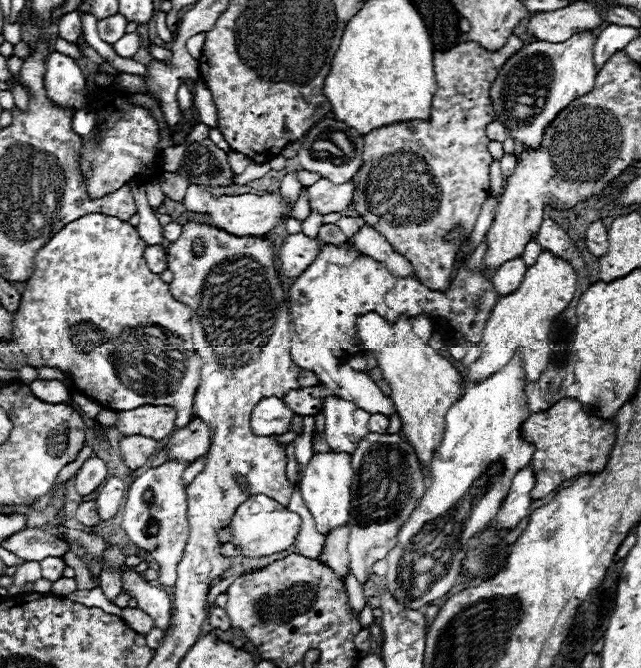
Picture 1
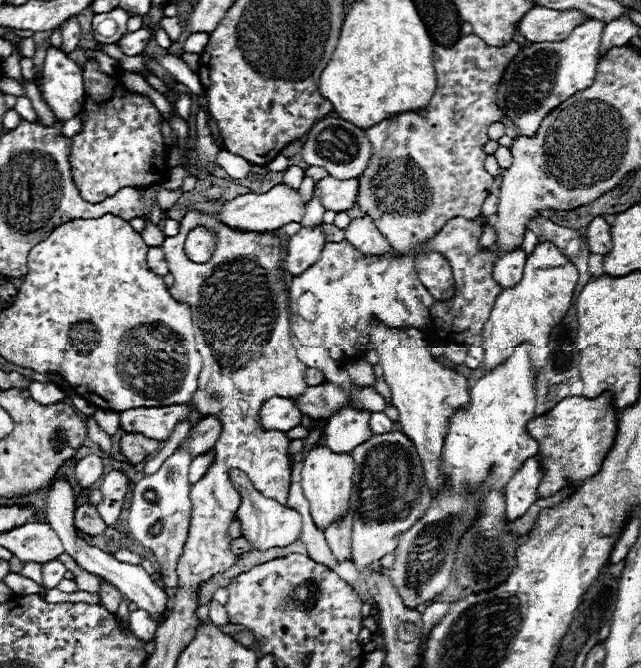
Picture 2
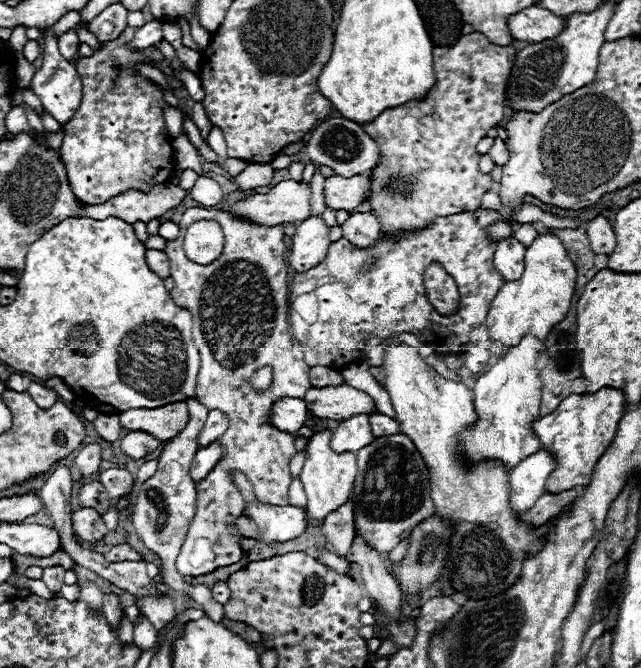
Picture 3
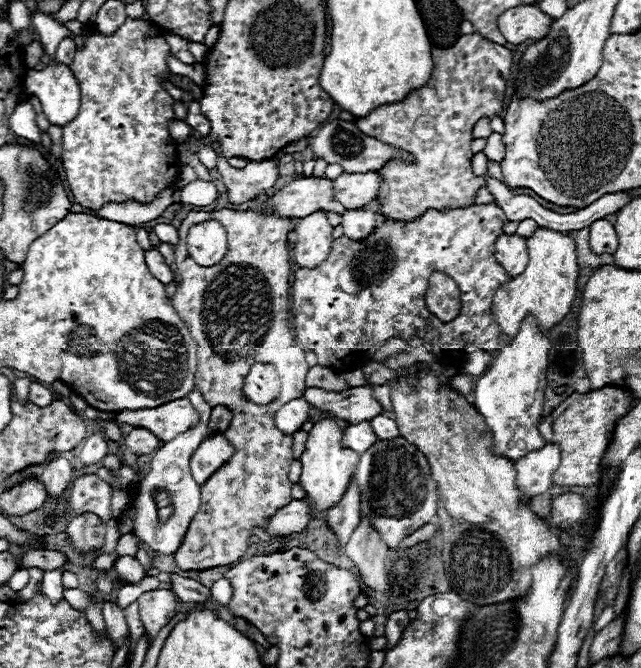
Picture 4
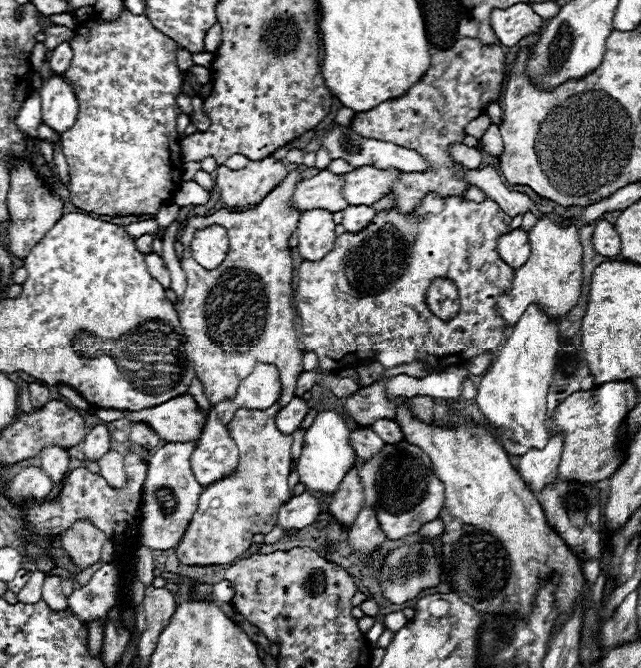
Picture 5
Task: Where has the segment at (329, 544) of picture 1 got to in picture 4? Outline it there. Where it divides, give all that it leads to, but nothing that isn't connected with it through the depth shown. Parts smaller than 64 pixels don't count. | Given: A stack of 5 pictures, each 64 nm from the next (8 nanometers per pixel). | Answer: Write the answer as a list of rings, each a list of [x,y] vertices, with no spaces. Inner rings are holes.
[[[350,478],[350,486],[346,488],[346,494],[342,496],[342,500],[330,510],[326,510],[326,520],[330,528],[336,532],[340,544],[346,546],[350,534],[354,532],[360,520],[360,492],[354,478]]]

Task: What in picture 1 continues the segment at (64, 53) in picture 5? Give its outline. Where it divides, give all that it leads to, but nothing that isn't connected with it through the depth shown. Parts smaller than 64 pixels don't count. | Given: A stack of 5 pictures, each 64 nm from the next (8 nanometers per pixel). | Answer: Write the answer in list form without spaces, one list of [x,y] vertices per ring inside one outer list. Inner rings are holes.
[[[70,12],[58,20],[58,32],[66,42],[78,42],[82,28],[80,28],[80,18],[76,12]]]

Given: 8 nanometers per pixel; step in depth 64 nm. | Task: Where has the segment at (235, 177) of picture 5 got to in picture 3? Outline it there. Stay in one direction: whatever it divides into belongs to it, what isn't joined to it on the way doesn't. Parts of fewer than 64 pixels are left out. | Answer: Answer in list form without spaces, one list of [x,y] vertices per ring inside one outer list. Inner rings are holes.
[[[214,126],[212,130],[210,130],[210,134],[208,134],[208,146],[216,152],[216,156],[218,156],[218,160],[216,160],[216,164],[220,166],[220,168],[224,168],[224,160],[226,160],[226,156],[224,156],[224,136],[222,136],[222,132]],[[266,162],[266,164],[248,164],[244,172],[240,172],[238,176],[232,176],[232,182],[240,188],[238,192],[246,196],[254,188],[272,184],[272,178],[274,178],[272,162]]]

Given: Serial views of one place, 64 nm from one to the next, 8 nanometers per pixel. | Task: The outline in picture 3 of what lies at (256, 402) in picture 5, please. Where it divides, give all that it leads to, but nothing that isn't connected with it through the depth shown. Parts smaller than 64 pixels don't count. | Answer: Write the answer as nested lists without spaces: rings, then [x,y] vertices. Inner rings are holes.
[[[264,366],[262,370],[256,370],[250,376],[250,386],[254,386],[254,390],[268,390],[272,384],[272,370],[268,366]],[[220,410],[208,412],[206,424],[204,424],[202,432],[200,432],[200,448],[202,448],[202,446],[208,446],[208,444],[214,442],[214,440],[218,440],[218,438],[226,432],[226,426],[228,426],[226,414],[222,414]]]

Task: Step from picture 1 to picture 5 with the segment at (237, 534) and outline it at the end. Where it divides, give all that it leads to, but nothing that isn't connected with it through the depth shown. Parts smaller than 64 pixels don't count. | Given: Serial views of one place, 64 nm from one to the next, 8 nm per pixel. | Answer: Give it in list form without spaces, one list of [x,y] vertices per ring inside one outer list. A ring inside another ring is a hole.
[[[304,492],[300,496],[294,496],[288,504],[284,504],[278,512],[278,524],[284,530],[290,528],[304,528],[310,526],[322,510],[322,498],[312,496],[310,492]]]

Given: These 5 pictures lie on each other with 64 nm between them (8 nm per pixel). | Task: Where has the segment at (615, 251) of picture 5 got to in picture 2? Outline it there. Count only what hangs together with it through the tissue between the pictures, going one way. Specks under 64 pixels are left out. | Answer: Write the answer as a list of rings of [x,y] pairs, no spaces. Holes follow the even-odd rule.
[[[596,216],[586,228],[586,240],[592,254],[608,254],[612,250],[610,224],[602,216]]]

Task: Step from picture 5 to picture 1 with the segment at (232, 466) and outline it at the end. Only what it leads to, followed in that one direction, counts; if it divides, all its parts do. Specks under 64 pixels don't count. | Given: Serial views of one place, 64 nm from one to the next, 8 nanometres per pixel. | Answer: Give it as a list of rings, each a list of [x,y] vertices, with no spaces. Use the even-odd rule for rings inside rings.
[[[204,458],[194,460],[194,462],[192,462],[192,464],[190,464],[190,466],[184,470],[184,476],[182,476],[182,478],[184,478],[184,482],[186,482],[186,484],[194,482],[194,478],[196,478],[196,476],[202,472],[202,466],[204,466],[204,464],[206,464],[206,460],[204,460]]]

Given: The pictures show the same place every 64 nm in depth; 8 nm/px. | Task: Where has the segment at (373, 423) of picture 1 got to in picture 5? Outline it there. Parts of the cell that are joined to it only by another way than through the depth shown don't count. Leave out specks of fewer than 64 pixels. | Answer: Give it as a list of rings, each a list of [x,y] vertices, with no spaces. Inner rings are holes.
[[[380,418],[380,420],[376,420],[370,428],[382,438],[384,444],[394,444],[394,442],[402,442],[402,440],[404,440],[402,428],[400,428],[398,422],[394,422],[394,420]]]

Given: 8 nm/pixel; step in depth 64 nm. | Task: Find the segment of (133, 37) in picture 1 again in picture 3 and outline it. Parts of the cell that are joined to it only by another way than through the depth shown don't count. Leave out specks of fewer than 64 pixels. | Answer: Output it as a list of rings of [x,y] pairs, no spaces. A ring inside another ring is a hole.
[[[152,20],[136,32],[136,36],[132,40],[132,48],[146,48],[160,40],[162,40],[162,24],[158,20]]]

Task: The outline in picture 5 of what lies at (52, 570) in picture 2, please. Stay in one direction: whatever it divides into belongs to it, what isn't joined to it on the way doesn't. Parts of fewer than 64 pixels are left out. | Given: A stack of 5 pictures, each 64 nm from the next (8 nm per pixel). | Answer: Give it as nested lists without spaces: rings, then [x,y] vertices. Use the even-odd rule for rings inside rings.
[[[46,576],[44,586],[42,586],[42,600],[54,610],[62,612],[66,610],[66,596],[62,592],[62,584],[58,576]]]

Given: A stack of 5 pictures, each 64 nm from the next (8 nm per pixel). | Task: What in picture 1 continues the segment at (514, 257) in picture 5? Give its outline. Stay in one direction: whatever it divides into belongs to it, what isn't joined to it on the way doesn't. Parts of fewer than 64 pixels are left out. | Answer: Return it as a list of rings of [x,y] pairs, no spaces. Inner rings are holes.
[[[522,256],[512,258],[510,262],[504,262],[504,264],[494,272],[494,276],[492,276],[492,284],[494,284],[496,292],[498,292],[500,296],[514,292],[514,290],[520,286],[520,282],[522,282],[522,278],[524,278],[524,272],[526,272],[526,264],[524,264]]]

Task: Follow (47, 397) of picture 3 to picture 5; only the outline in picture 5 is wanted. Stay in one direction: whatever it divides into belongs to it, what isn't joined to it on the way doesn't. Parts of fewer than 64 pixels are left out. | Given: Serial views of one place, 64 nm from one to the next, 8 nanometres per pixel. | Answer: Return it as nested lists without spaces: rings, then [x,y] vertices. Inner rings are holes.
[[[30,384],[28,386],[28,394],[30,394],[30,402],[34,408],[42,408],[44,404],[48,404],[52,398],[50,398],[50,390],[42,384]]]

